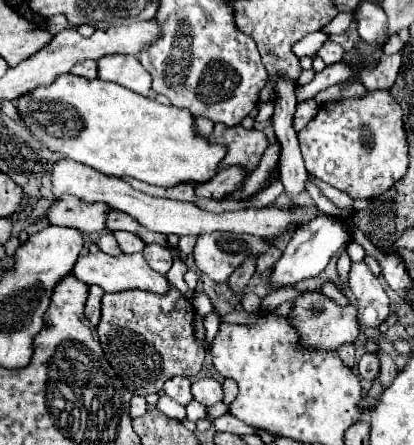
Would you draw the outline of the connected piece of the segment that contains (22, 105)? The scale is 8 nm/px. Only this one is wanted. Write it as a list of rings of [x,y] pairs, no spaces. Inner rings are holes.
[[[62,74],[52,86],[42,86],[32,94],[22,96],[18,100],[18,110],[26,128],[46,148],[86,164],[106,176],[130,176],[166,188],[176,184],[204,184],[216,176],[222,156],[226,156],[226,148],[222,144],[210,144],[208,138],[196,130],[194,116],[186,108],[172,104],[164,106],[152,98],[138,96],[132,90],[126,90],[114,82],[104,82],[100,78],[88,80],[74,74]]]

